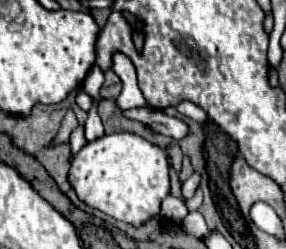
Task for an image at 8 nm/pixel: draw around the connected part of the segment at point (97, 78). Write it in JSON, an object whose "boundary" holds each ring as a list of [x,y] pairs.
{"boundary":[[[97,65],[91,67],[91,71],[87,73],[87,77],[85,77],[85,81],[83,81],[83,87],[85,87],[85,91],[95,99],[95,105],[97,105],[97,101],[99,101],[99,87],[103,85],[103,81],[105,81],[105,73],[103,73],[101,67],[97,67]]]}

